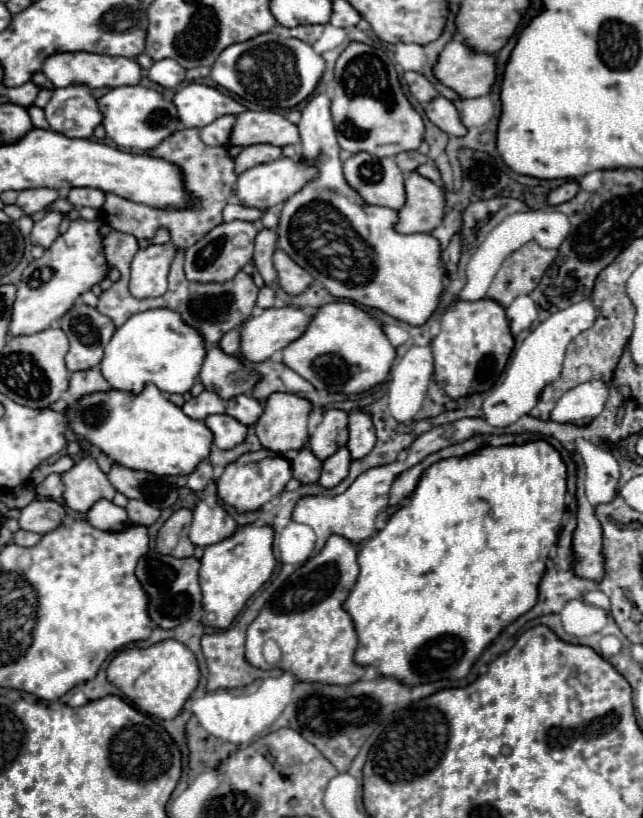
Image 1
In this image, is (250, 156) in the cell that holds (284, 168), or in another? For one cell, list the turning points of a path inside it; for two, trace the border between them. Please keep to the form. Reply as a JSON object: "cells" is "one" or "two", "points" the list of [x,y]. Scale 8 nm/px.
{"cells":"two","points":[[237,176],[244,173],[244,171],[250,170],[252,167],[262,166],[266,163],[273,163],[274,161],[281,159],[283,156]]}

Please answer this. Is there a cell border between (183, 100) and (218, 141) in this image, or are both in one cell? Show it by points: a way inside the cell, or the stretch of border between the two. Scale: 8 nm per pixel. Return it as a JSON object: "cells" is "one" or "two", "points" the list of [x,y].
{"cells":"two","points":[[197,128],[206,127],[206,125],[213,123],[216,119],[218,119],[218,117],[223,117],[224,115],[230,114],[236,116]]}

